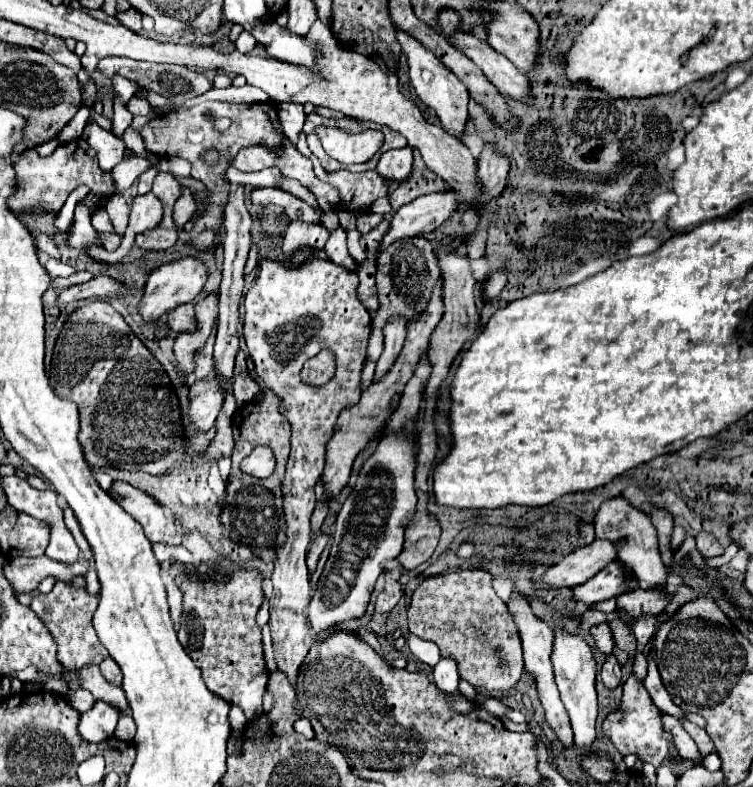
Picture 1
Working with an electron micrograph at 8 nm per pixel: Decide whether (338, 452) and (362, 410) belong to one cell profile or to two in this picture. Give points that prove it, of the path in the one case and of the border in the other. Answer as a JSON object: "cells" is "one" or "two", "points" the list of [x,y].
{"cells":"one","points":[[351,431]]}

